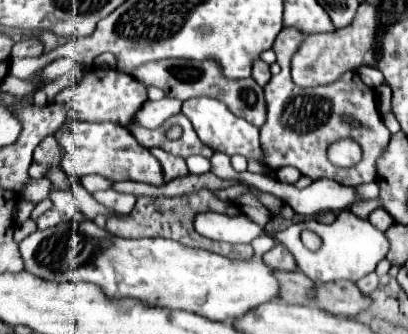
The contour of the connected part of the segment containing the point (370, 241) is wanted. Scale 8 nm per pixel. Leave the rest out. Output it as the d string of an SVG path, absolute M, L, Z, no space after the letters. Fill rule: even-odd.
M349 209L339 211L331 225L323 225L315 219L293 223L285 231L277 233L277 241L291 251L299 271L303 271L313 283L329 283L329 281L339 281L339 279L359 281L361 277L375 271L377 263L381 259L385 259L385 255L389 251L387 235L383 231L375 229L367 219L361 219L355 213L351 213ZM305 229L315 231L321 237L321 247L317 251L309 251L303 247L301 233Z

